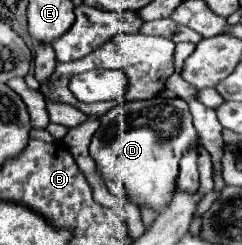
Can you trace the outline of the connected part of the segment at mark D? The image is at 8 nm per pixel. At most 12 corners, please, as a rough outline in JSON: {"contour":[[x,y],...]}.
{"contour":[[156,95],[98,117],[90,155],[162,213],[198,131]]}

